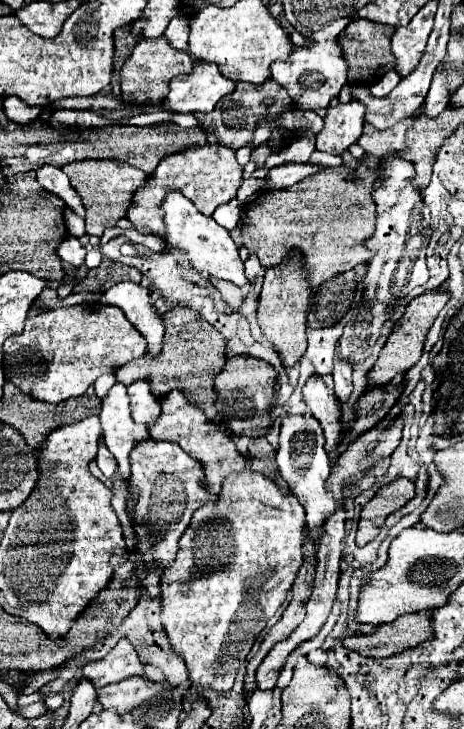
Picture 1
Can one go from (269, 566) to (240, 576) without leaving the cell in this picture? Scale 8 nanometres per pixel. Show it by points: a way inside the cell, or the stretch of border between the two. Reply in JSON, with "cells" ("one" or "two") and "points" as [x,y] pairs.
{"cells":"one","points":[[255,570]]}

